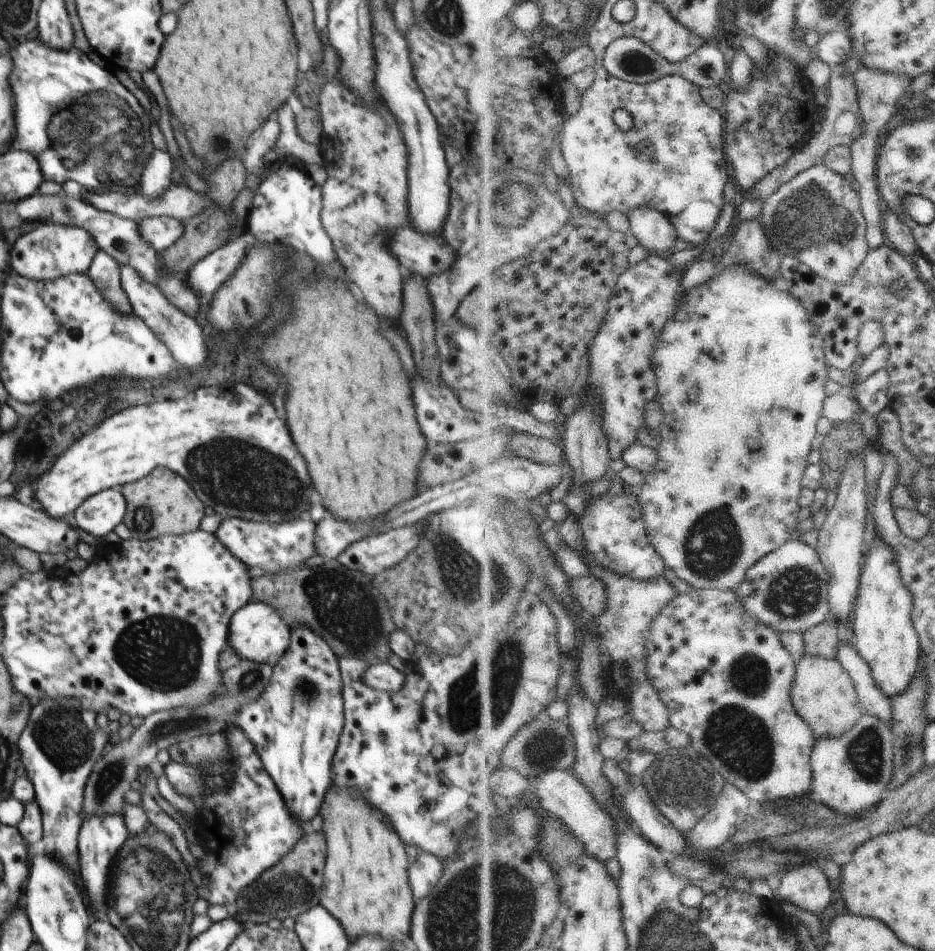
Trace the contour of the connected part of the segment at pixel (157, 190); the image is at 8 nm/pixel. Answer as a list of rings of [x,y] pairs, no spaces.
[[[156,150],[144,164],[140,178],[140,189],[144,196],[156,200],[160,198],[172,183],[173,161],[168,154]]]

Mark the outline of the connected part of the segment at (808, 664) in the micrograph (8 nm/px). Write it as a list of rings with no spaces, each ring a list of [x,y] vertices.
[[[806,654],[799,663],[793,698],[798,714],[812,726],[817,740],[824,736],[842,738],[866,714],[855,680],[838,658],[828,659]]]

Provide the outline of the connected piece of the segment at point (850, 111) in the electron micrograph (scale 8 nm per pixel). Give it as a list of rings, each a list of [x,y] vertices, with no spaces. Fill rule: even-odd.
[[[840,64],[833,69],[830,87],[830,100],[826,106],[826,118],[822,121],[823,129],[813,138],[813,140],[798,152],[792,160],[780,166],[779,170],[774,170],[756,189],[747,192],[745,197],[754,200],[764,200],[768,203],[770,198],[780,192],[780,188],[788,182],[792,182],[798,174],[823,164],[828,152],[839,145],[854,145],[858,138],[864,136],[864,116],[862,116],[861,103],[859,102],[858,80],[856,73],[850,73],[844,64]]]

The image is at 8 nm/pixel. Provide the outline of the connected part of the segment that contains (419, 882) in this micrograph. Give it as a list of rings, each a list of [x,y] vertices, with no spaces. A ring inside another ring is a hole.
[[[428,852],[418,853],[417,858],[410,864],[407,871],[408,883],[415,903],[430,894],[430,890],[442,878],[443,871],[444,862],[440,858]]]

